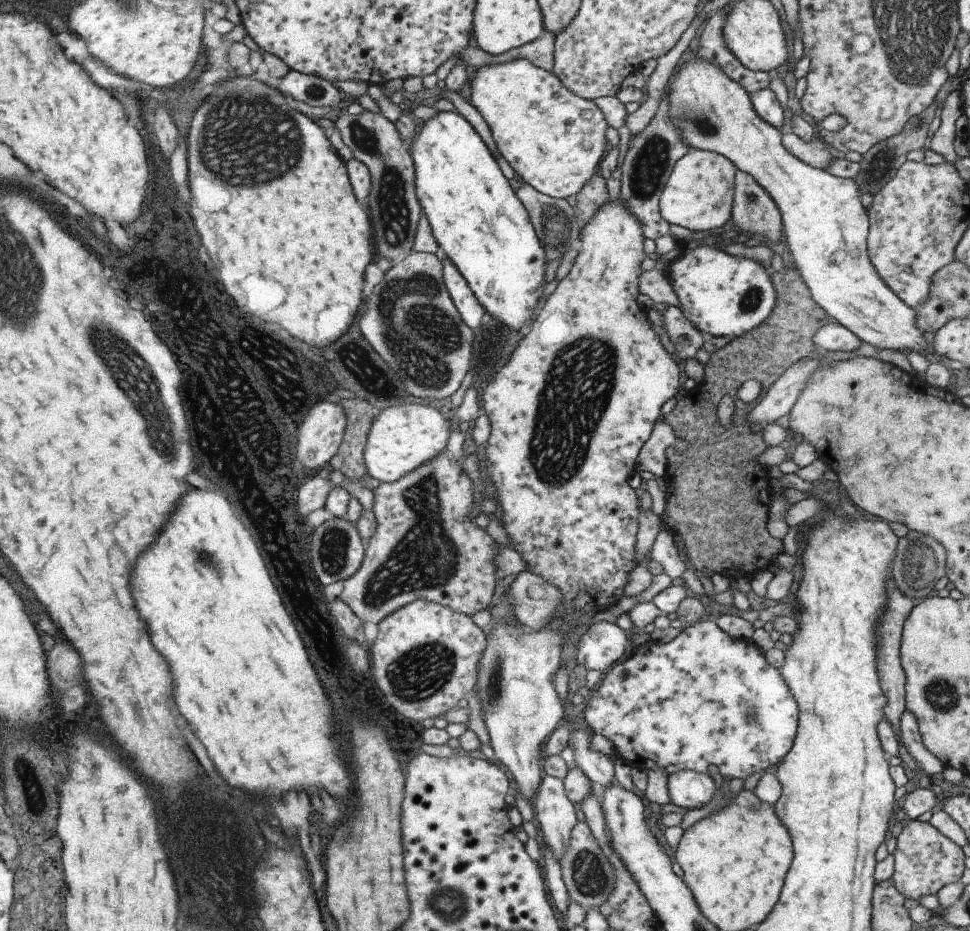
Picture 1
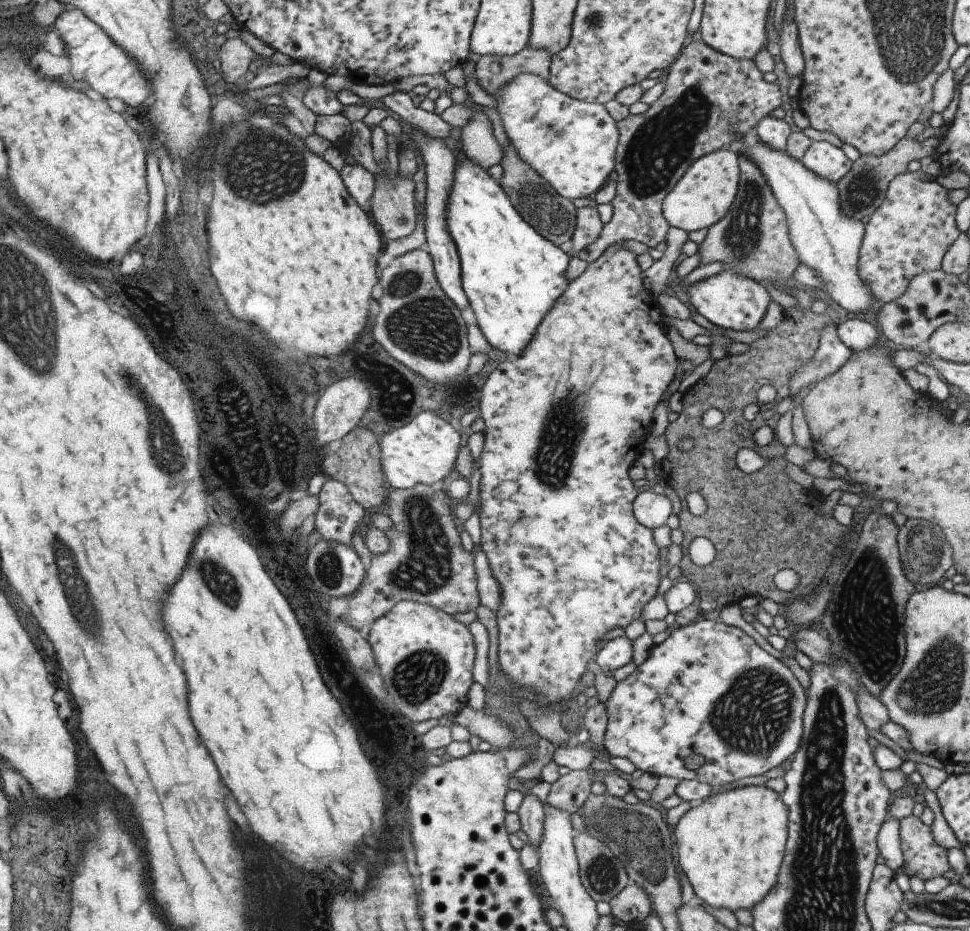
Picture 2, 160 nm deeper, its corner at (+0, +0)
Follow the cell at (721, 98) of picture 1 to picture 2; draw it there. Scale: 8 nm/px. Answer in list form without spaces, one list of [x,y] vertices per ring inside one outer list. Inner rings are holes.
[[[740,139],[737,146],[733,145],[732,149],[736,151],[736,154],[751,159],[759,167],[764,181],[781,205],[788,224],[788,237],[796,250],[797,258],[800,260],[799,265],[805,264],[809,268],[813,268],[825,282],[823,284],[825,289],[821,291],[846,311],[863,312],[869,310],[871,308],[870,303],[875,298],[866,283],[863,283],[862,279],[858,277],[858,250],[864,233],[864,224],[840,213],[838,190],[834,183],[814,175],[799,161],[792,159],[786,151],[776,151],[761,142],[759,143],[749,148],[744,146],[743,139]]]

